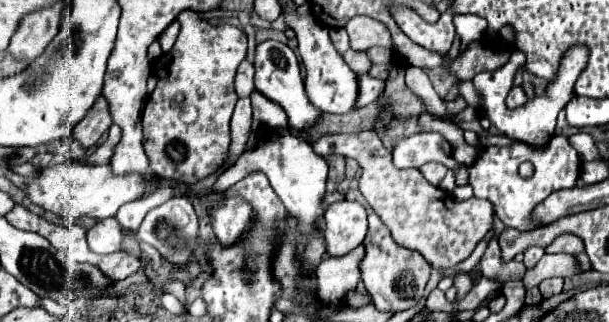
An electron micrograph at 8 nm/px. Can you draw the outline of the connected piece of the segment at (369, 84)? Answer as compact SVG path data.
M369 73L357 75L357 79L359 79L359 99L355 103L355 109L361 109L361 107L373 103L373 97L377 97L379 91L385 87L385 81L375 79Z

